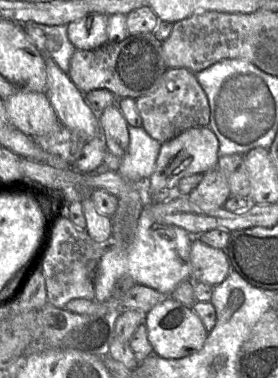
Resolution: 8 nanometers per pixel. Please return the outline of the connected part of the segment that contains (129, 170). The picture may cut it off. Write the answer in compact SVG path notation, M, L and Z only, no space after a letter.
M128 125L129 146L116 170L128 181L149 178L155 171L162 143L153 139L142 127Z

